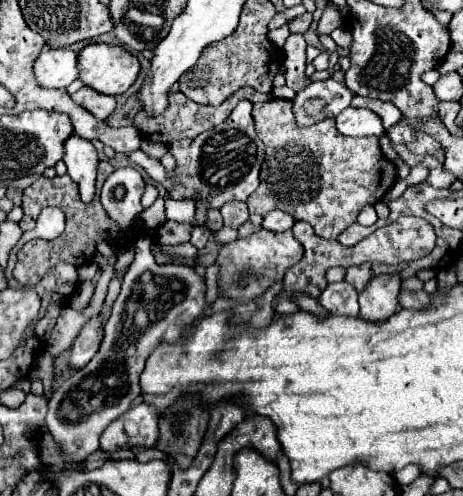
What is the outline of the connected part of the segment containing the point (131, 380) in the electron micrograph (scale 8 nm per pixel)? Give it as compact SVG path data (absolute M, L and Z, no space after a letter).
M144 237L144 239L136 241L136 257L124 277L122 291L114 303L114 309L112 309L112 315L110 315L106 327L104 327L104 337L102 337L98 353L92 357L92 361L86 367L72 373L66 381L62 381L62 385L58 389L52 391L46 425L70 461L80 461L80 459L88 457L90 453L94 453L98 449L98 439L100 439L102 431L112 421L116 421L116 417L120 417L122 413L132 409L134 401L142 395L140 373L146 365L146 359L160 345L164 345L164 343L174 345L180 339L180 335L184 333L184 329L204 311L204 307L206 307L204 289L206 289L204 281L196 275L196 271L192 267L182 265L182 263L158 265L154 261L154 255L150 253L150 239Z

